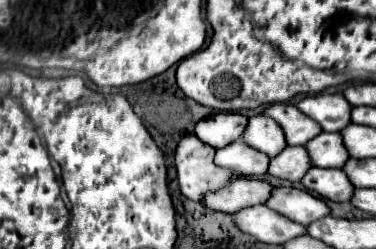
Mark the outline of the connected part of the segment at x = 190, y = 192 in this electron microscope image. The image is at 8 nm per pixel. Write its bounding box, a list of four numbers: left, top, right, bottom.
[176,135,232,201]

